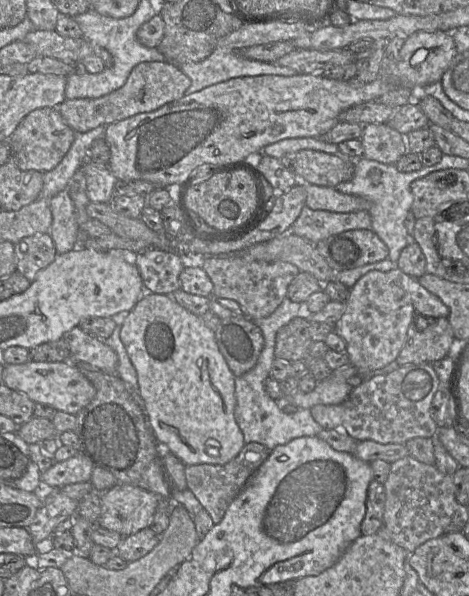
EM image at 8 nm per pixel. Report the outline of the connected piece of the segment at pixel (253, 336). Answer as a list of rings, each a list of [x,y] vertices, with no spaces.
[[[247,318],[221,319],[215,336],[219,350],[235,377],[257,364],[265,345],[261,329]]]

